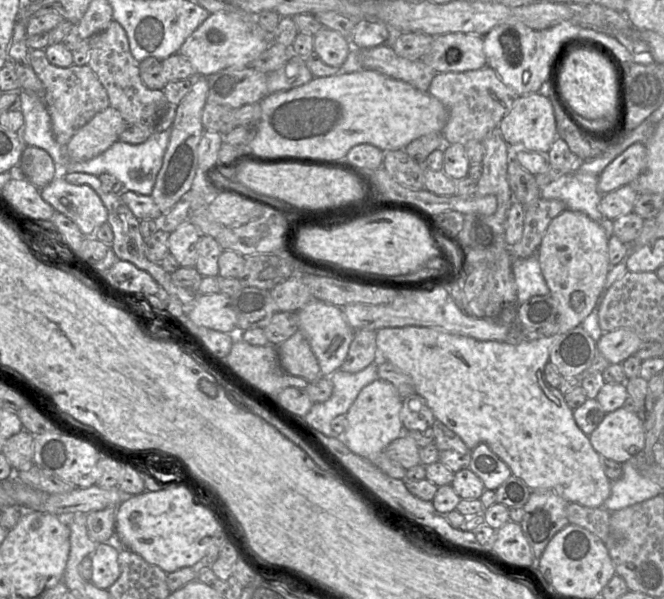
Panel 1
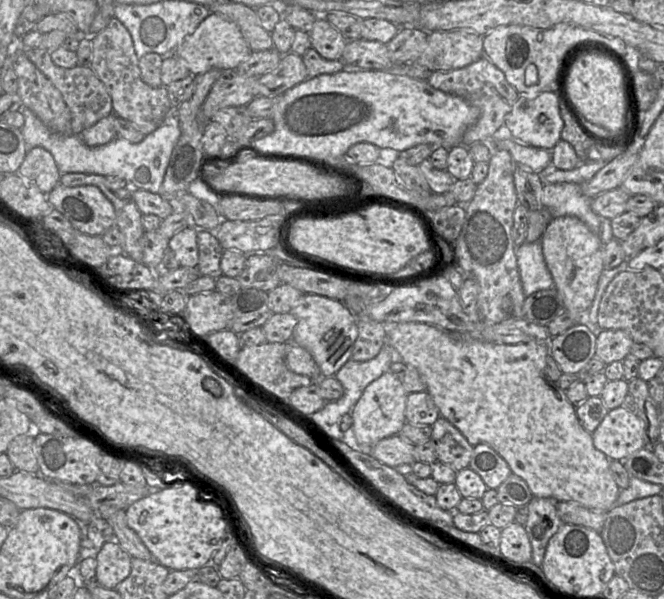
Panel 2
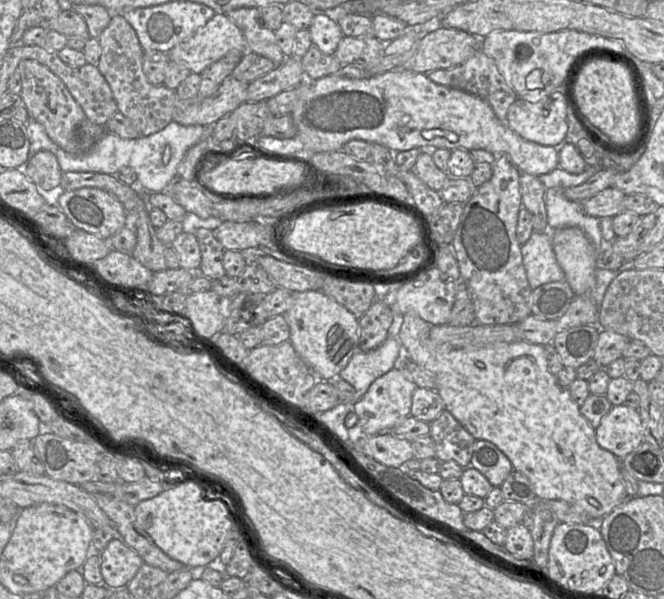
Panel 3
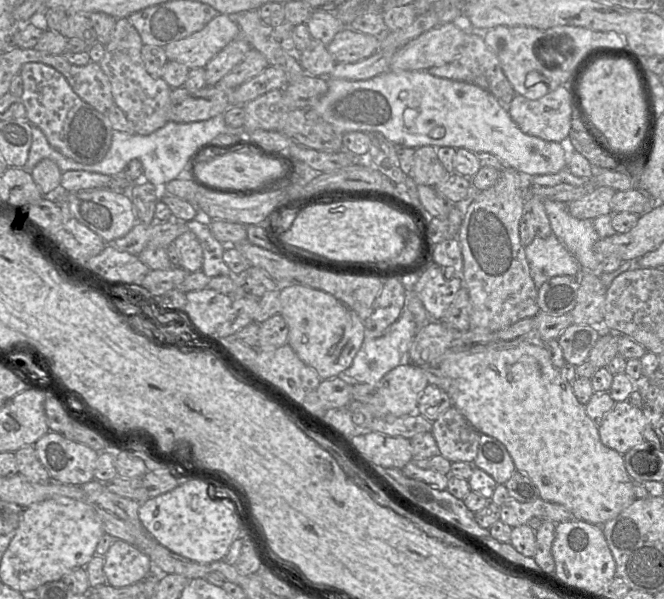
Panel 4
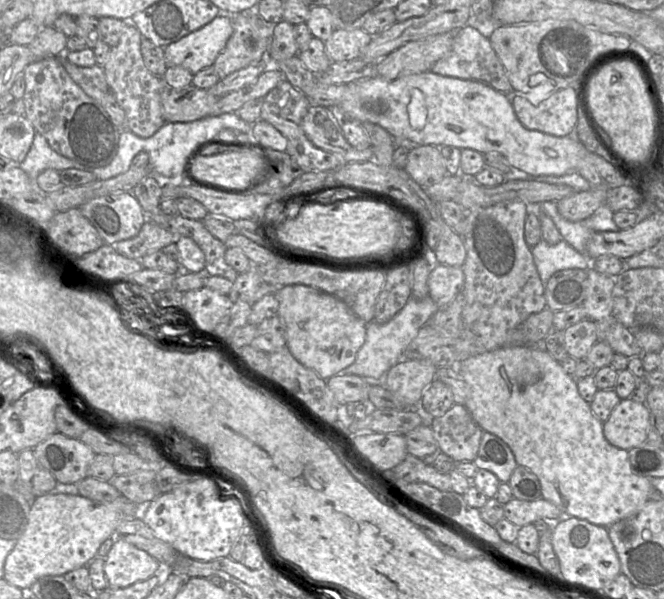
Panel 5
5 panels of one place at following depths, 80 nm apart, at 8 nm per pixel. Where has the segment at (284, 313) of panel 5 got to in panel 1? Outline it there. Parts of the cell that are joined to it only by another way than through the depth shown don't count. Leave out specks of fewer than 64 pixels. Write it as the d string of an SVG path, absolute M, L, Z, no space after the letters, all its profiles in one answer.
M312 298L299 311L299 330L303 332L317 358L321 375L330 377L345 360L354 337L341 307Z

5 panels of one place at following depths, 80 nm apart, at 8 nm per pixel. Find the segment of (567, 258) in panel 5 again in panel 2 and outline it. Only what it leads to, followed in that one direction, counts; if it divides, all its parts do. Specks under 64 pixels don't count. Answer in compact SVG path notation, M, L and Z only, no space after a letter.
M541 239L516 247L517 265L525 297L554 287L542 251Z

